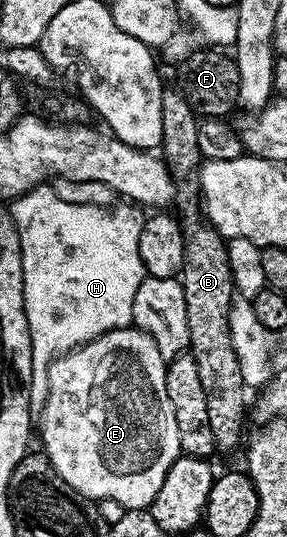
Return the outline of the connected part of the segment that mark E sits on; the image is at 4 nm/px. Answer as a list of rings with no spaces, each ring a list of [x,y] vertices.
[[[136,327],[116,329],[110,333],[99,335],[95,340],[87,342],[86,345],[80,345],[78,349],[73,349],[70,353],[56,357],[49,364],[49,394],[44,407],[39,410],[41,441],[45,444],[43,452],[55,467],[57,474],[68,485],[75,487],[75,491],[101,503],[122,505],[127,511],[130,509],[148,510],[149,505],[155,499],[155,495],[159,495],[159,487],[163,487],[163,479],[167,479],[167,471],[171,471],[171,463],[175,463],[177,458],[182,456],[181,444],[179,443],[179,423],[175,423],[175,407],[171,407],[171,398],[167,396],[166,364],[166,358],[159,355],[159,347],[155,347],[155,341],[151,339],[151,335],[147,335],[142,329]]]

